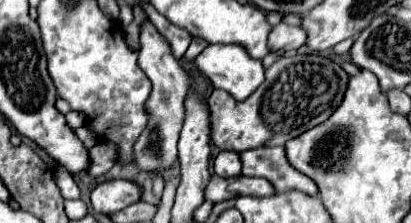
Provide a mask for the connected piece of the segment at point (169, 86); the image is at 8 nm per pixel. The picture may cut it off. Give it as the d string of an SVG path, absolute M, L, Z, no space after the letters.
M149 18L141 22L141 50L139 50L139 66L153 82L151 98L147 100L147 112L151 114L151 122L147 126L147 132L141 134L139 142L135 144L135 164L141 170L147 170L151 174L161 174L169 170L169 166L177 158L177 140L179 130L183 126L185 116L185 96L189 92L189 74L181 68L179 60L173 56L169 42L157 32L157 28L151 24Z

